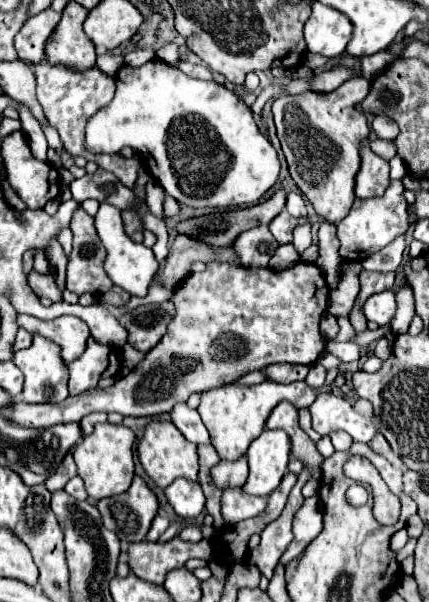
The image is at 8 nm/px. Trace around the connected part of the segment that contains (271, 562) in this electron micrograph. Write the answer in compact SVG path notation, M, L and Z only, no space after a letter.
M308 467L303 468L303 472L299 474L297 484L293 486L287 506L281 512L281 516L277 520L273 520L271 524L267 524L267 528L261 532L261 544L257 550L251 550L247 556L249 560L261 570L261 574L265 578L273 578L273 570L281 558L281 554L285 552L285 548L289 546L289 542L293 540L291 534L291 520L295 516L295 512L301 508L303 504L303 496L301 496L301 486L310 479L312 475L311 469Z

